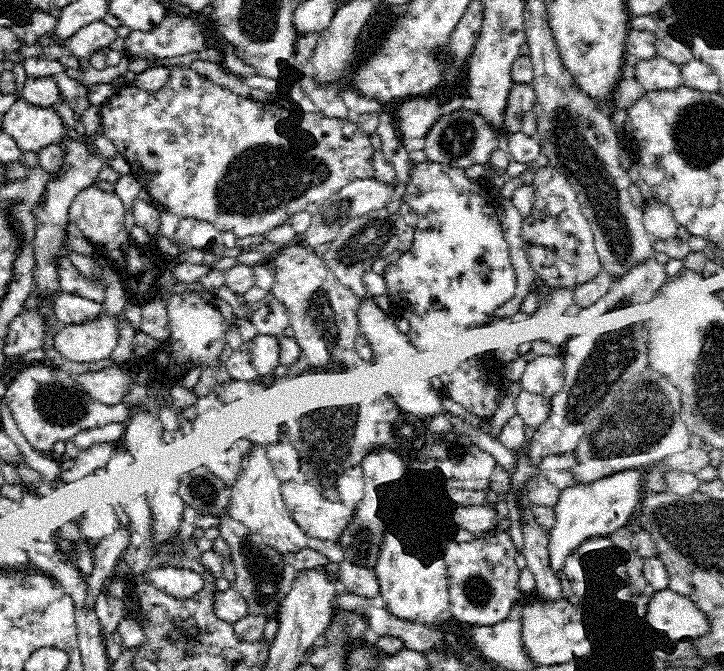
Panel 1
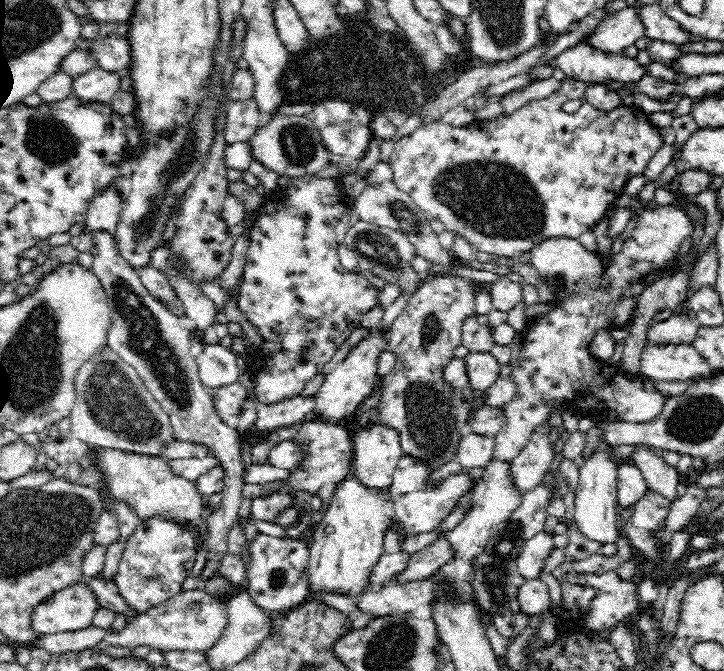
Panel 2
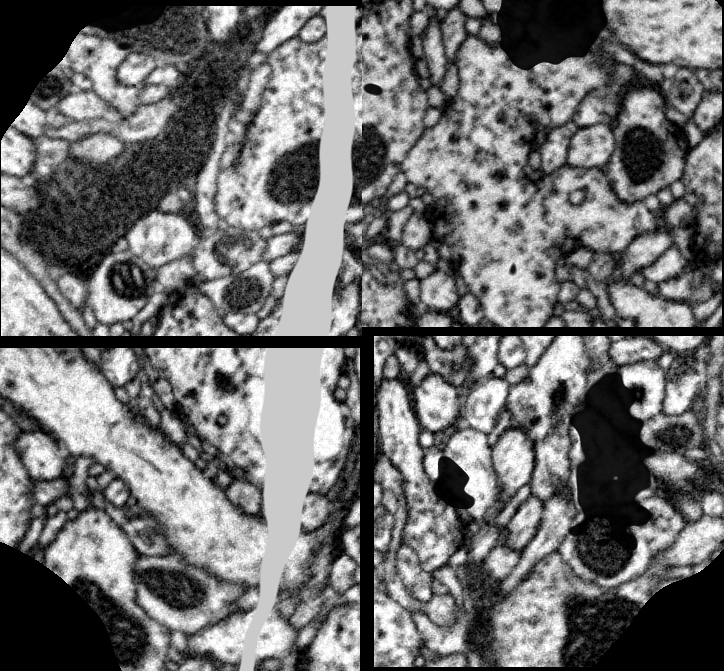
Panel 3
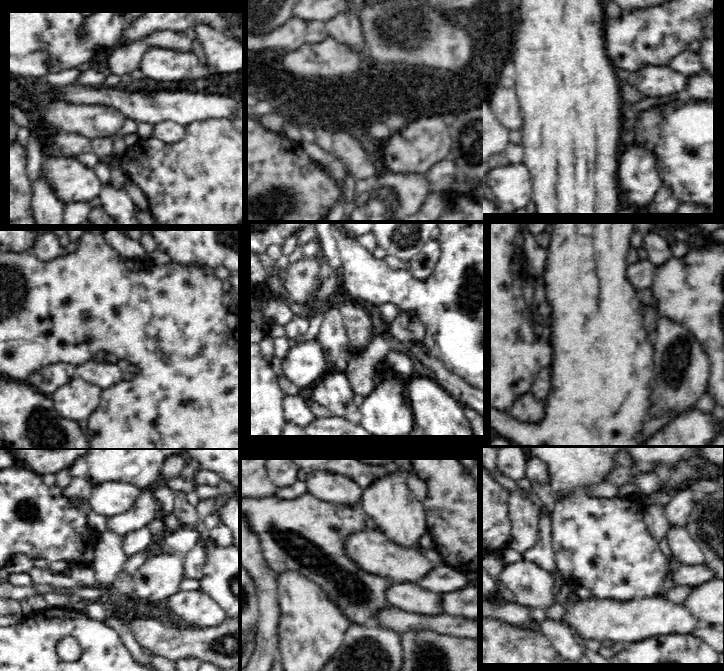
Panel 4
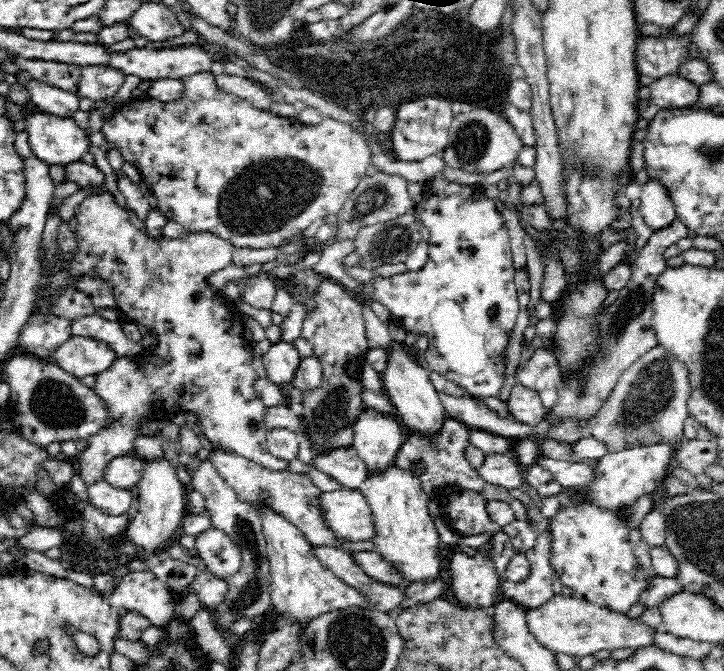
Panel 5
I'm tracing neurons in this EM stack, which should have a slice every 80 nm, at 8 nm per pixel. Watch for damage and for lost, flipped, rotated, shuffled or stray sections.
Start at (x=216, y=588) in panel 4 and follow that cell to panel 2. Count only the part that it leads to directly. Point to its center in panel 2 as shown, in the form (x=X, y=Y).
(x=537, y=549)

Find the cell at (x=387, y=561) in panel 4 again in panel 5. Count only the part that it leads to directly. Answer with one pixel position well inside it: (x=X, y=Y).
(x=347, y=513)

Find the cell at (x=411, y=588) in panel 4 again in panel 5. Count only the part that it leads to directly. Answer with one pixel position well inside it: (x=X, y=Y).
(x=370, y=563)

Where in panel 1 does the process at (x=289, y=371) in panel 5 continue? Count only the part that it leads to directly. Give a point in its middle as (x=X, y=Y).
(x=264, y=349)

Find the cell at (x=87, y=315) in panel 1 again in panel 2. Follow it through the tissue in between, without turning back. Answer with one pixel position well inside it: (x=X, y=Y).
(x=679, y=329)

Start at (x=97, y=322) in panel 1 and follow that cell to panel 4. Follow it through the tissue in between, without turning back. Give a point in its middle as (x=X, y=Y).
(x=76, y=400)

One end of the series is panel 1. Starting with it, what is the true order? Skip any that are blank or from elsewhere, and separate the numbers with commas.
1, 2, 5, 3, 4

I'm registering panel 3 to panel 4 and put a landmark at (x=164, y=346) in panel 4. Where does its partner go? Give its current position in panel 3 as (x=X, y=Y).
(x=493, y=176)

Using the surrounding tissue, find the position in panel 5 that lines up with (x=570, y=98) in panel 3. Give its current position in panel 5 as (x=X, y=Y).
(x=62, y=310)

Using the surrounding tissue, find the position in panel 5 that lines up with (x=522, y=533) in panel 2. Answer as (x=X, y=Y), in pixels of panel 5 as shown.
(x=231, y=527)

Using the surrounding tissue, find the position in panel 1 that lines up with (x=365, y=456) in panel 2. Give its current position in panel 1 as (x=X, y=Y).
(x=394, y=465)

